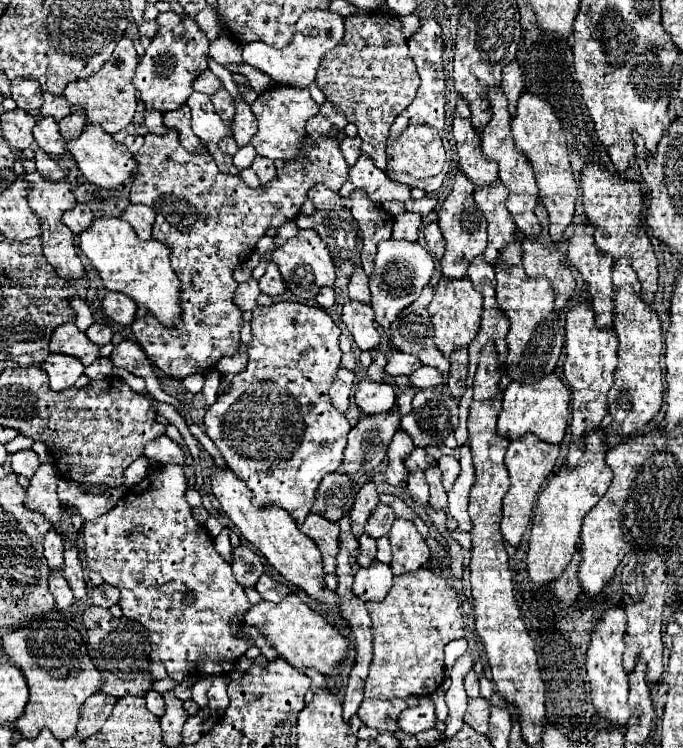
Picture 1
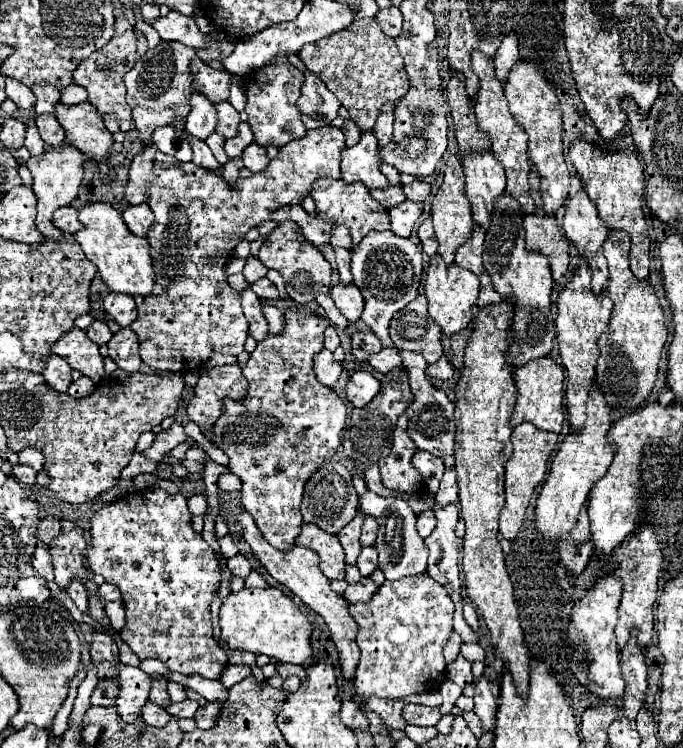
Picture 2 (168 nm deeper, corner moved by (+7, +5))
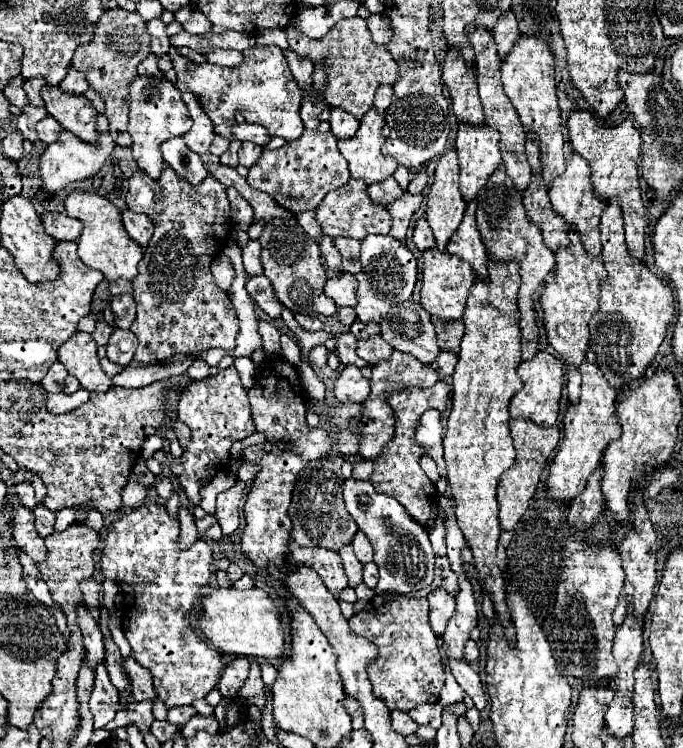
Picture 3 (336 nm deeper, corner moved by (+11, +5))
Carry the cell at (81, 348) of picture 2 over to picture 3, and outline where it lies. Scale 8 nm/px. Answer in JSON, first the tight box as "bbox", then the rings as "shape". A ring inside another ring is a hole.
{"bbox":[58,332,112,392],"shape":[[[74,332],[72,338],[58,348],[58,360],[88,392],[108,392],[112,388],[112,380],[100,368],[96,348],[98,346],[90,334]]]}

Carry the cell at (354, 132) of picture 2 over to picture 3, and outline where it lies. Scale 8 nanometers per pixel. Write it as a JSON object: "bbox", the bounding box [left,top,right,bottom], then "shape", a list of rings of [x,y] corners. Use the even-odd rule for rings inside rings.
{"bbox":[330,108,358,138],"shape":[[[332,108],[332,114],[330,114],[330,130],[336,138],[348,138],[348,136],[354,136],[356,134],[356,128],[358,128],[358,120],[346,112],[346,110],[340,110],[340,108]]]}

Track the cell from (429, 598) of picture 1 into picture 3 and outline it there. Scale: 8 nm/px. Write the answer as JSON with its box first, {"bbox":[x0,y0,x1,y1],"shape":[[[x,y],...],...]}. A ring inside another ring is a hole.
{"bbox":[350,594,444,712],"shape":[[[400,594],[374,596],[368,606],[350,618],[352,632],[368,638],[380,650],[380,656],[370,664],[370,680],[374,694],[380,696],[390,710],[410,712],[418,704],[438,702],[444,686],[444,666],[438,652],[438,638],[430,628],[428,600]]]}

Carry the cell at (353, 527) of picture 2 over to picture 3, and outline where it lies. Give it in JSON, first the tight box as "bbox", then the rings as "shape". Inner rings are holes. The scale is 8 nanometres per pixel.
{"bbox":[338,544,362,588],"shape":[[[348,544],[348,548],[342,548],[338,554],[340,554],[342,562],[344,562],[348,586],[350,588],[356,588],[362,582],[362,564],[356,560],[356,556],[352,552],[352,544]]]}

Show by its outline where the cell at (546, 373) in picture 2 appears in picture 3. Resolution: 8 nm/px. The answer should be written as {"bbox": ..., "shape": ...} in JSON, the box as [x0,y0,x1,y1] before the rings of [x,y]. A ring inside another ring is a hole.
{"bbox":[510,350,564,426],"shape":[[[542,350],[532,360],[522,362],[518,368],[518,374],[524,380],[524,388],[518,394],[514,394],[514,398],[510,400],[510,416],[528,418],[538,426],[554,426],[558,420],[558,402],[560,402],[560,392],[564,382],[562,362],[550,352]]]}

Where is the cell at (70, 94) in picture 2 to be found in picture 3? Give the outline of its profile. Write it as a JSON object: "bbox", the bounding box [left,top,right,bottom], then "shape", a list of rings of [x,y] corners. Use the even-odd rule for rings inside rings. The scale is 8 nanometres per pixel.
{"bbox":[60,68,88,94],"shape":[[[70,68],[66,78],[60,82],[60,88],[70,94],[84,94],[88,90],[88,82],[82,72],[78,72],[76,68]]]}

